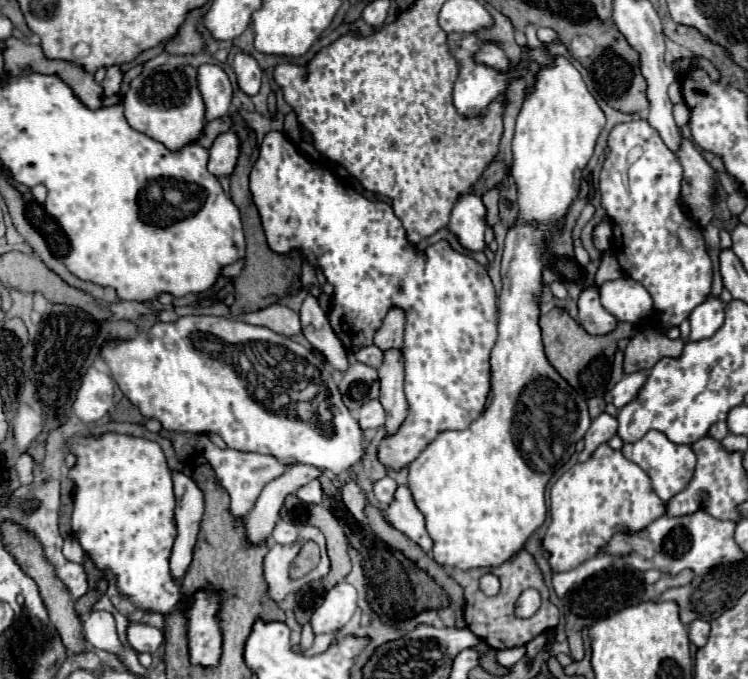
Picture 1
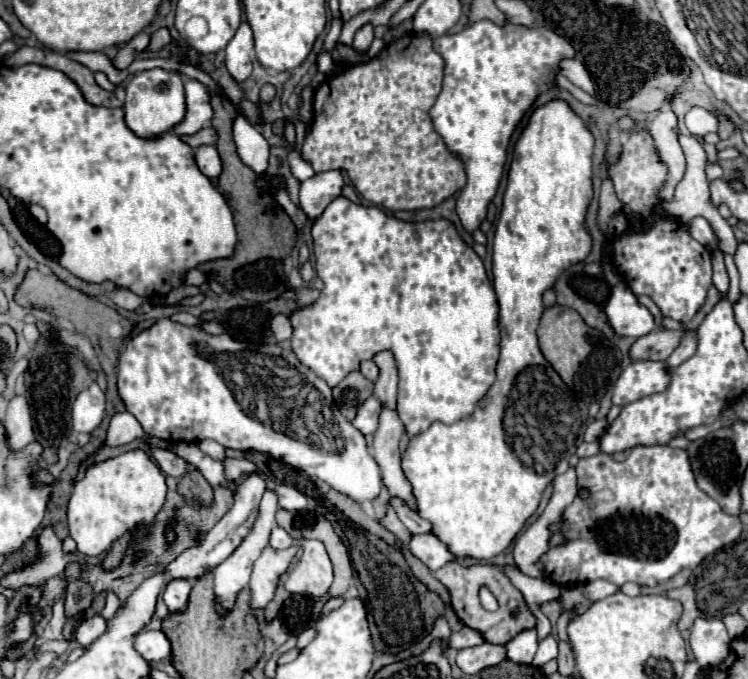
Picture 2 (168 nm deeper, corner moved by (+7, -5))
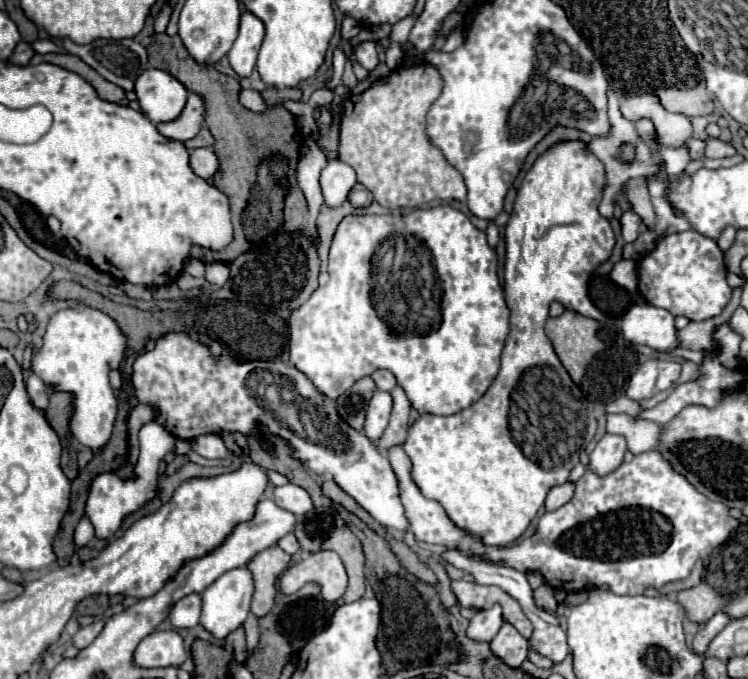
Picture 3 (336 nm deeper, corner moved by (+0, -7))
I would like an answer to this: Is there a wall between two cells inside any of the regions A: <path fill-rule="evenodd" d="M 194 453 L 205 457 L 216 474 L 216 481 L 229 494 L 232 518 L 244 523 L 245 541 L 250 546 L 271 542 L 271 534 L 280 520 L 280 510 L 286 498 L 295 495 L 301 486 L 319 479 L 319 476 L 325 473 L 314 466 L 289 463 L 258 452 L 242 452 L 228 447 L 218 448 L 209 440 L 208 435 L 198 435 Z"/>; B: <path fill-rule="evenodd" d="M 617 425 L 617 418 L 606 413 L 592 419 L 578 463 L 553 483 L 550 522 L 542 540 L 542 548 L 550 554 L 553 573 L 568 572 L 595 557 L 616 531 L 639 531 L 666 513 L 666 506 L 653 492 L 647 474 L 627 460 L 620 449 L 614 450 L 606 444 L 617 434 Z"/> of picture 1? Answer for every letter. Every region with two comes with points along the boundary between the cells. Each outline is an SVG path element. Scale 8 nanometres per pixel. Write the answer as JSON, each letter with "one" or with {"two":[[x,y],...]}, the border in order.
{"A":{"two":[[289,463],[282,473],[274,477],[261,490],[254,506],[243,521]]},"B":{"two":[[605,443],[601,443],[586,460],[578,463]]}}

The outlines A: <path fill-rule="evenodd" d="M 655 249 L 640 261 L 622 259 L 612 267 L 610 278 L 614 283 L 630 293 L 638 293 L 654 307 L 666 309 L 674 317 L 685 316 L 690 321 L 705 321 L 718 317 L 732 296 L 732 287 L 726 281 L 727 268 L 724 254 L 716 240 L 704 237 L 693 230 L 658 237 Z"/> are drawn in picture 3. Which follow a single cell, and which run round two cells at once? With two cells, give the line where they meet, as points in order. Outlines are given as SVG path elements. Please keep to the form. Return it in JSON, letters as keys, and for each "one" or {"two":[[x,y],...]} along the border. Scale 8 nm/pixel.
{"A":{"two":[[638,262],[637,277],[637,292]]}}

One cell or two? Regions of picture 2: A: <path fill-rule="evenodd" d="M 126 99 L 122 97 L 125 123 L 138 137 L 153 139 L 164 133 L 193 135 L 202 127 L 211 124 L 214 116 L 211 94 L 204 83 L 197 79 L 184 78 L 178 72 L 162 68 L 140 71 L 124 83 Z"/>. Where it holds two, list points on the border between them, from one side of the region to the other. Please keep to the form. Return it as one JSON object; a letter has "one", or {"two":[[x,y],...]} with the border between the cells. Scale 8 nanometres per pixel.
{"A":{"two":[[184,78],[184,116],[171,131]]}}

